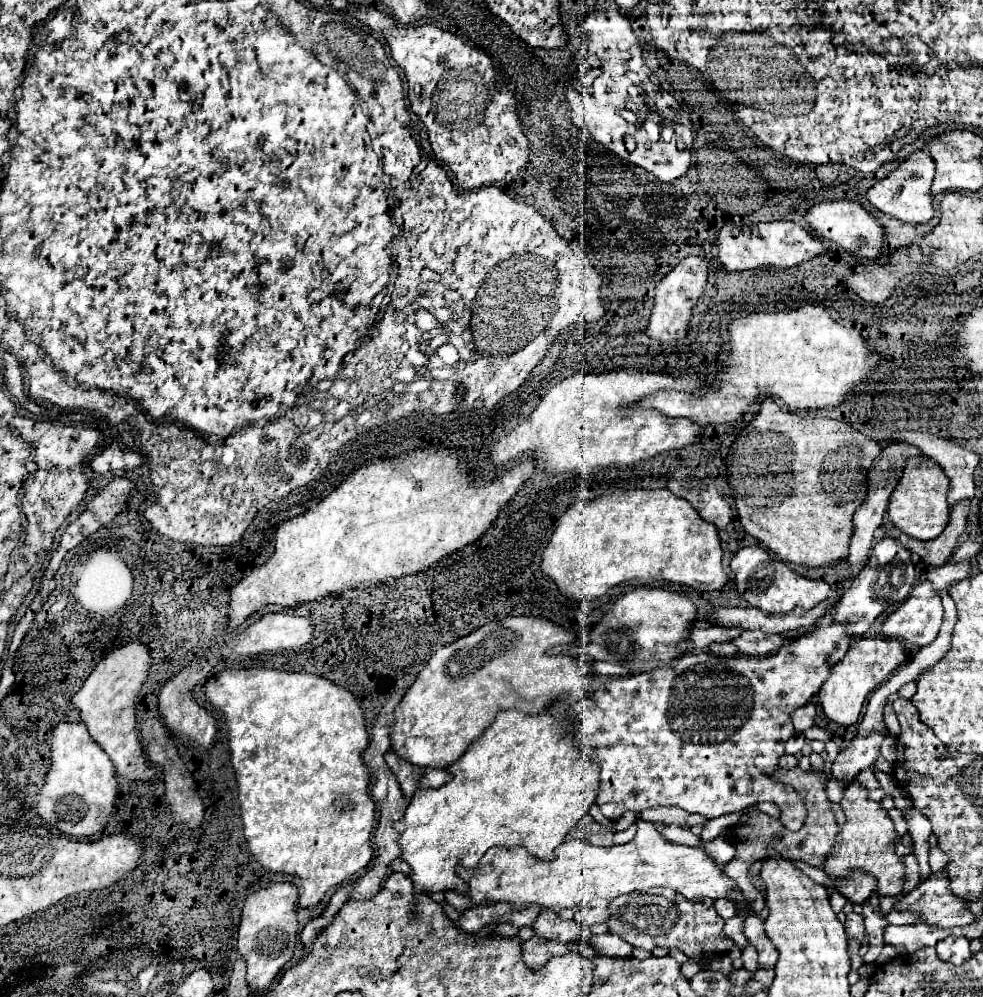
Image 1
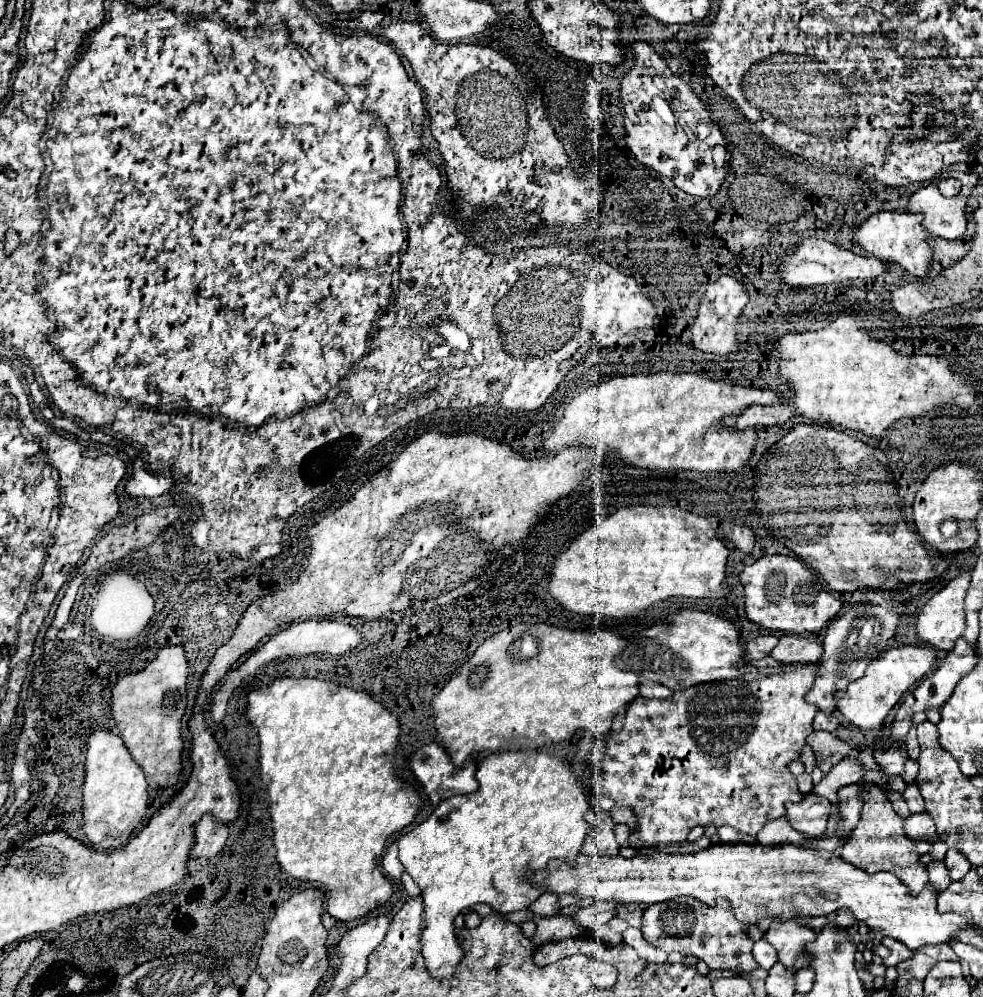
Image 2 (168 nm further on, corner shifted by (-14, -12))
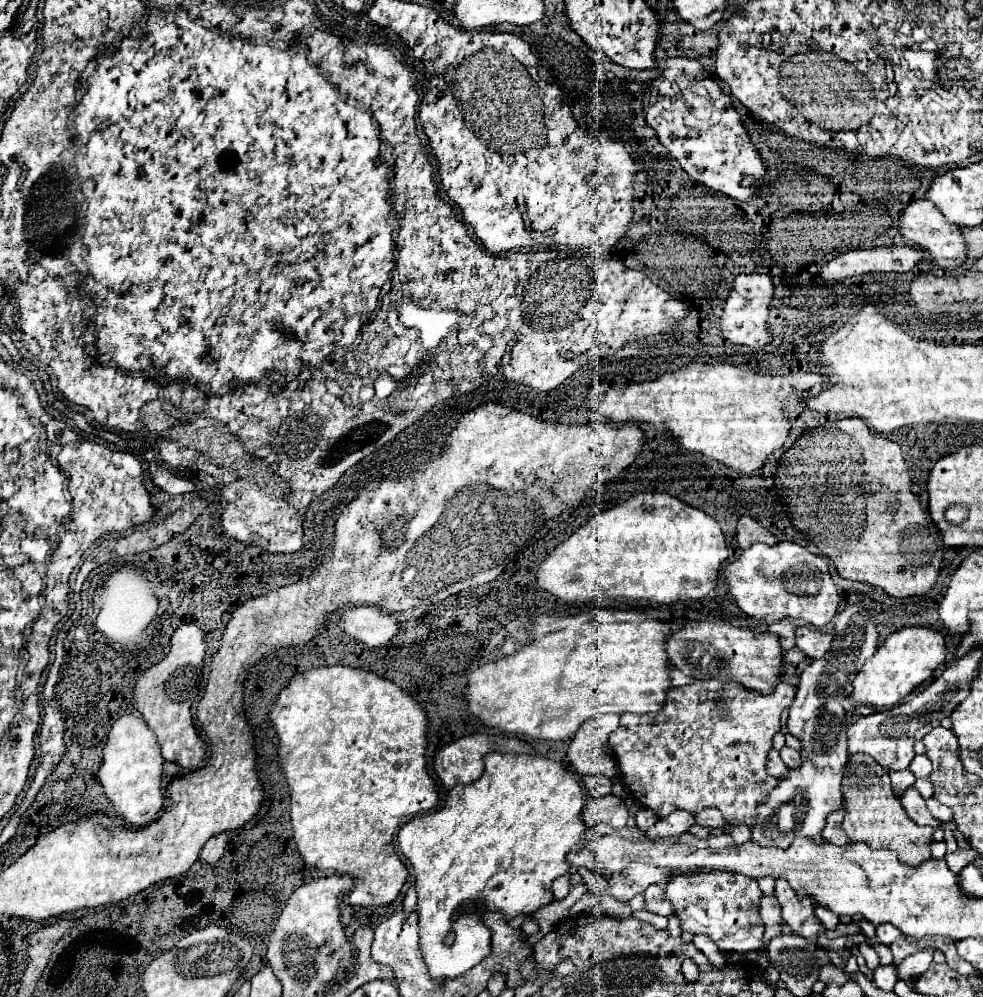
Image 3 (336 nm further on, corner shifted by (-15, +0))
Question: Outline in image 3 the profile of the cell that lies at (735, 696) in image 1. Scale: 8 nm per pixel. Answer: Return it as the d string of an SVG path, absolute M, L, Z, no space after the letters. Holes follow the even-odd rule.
M707 679L669 691L665 707L655 715L621 715L621 723L611 733L609 743L615 751L623 783L643 807L651 807L661 819L675 809L695 815L703 807L717 807L727 823L743 821L751 825L757 815L757 803L777 785L777 779L765 771L765 763L771 751L771 739L781 729L779 717L783 709L791 707L795 691L795 687L779 683L771 695L759 695L739 683Z

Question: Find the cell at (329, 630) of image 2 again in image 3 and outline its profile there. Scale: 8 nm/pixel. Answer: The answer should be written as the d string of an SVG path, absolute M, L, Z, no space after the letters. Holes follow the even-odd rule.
M377 607L347 609L343 611L341 625L347 635L365 643L367 647L383 647L401 631L401 623Z

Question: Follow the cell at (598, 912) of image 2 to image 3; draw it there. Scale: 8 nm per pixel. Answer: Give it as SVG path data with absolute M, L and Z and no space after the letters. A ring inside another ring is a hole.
M633 863L625 871L613 875L607 893L613 895L615 899L629 901L633 895L643 893L653 883L669 883L677 873L681 871L671 871L667 867L655 867L645 863Z

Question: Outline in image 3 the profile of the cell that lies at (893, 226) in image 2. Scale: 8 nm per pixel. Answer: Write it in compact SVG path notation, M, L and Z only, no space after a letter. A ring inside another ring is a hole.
M919 199L915 203L909 203L909 207L903 211L901 215L901 235L921 247L923 251L927 251L933 259L933 263L937 265L945 265L945 269L957 269L965 263L967 259L967 245L965 245L965 237L961 233L961 225L955 225L955 223L947 223L943 219L943 213L931 205L929 199Z

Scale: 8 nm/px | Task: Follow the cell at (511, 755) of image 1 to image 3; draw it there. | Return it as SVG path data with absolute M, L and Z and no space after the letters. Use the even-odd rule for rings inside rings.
M487 753L485 755L485 771L483 775L471 783L471 785L457 785L449 791L447 801L441 809L437 809L435 813L425 813L425 815L415 815L411 821L407 821L401 829L399 829L399 849L401 853L409 859L409 863L413 865L415 871L415 891L419 895L417 901L417 915L419 915L419 937L421 937L421 953L425 959L425 965L431 973L431 977L435 979L455 979L459 975L463 975L465 971L469 971L471 967L475 967L477 963L481 963L481 959L485 959L491 953L491 931L486 927L481 919L481 914L475 911L461 911L461 905L465 901L471 903L483 903L485 911L499 911L505 915L507 921L515 919L517 915L533 915L535 911L539 911L541 907L549 905L553 901L553 891L551 885L557 877L565 875L569 871L569 863L567 863L567 853L577 851L583 845L583 831L585 825L581 821L581 809L583 809L583 797L581 797L581 785L575 779L573 773L569 773L561 763L551 761L551 759L543 759L543 757L531 757L531 755L509 755L509 753ZM453 913L461 913L458 919L452 919Z

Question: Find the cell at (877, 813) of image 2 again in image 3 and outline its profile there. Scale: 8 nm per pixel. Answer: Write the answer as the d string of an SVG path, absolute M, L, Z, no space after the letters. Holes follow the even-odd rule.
M853 755L853 759L845 767L843 799L843 829L851 841L865 841L871 849L893 849L899 853L899 859L903 863L911 865L919 865L921 861L931 857L933 829L921 827L907 817L901 801L891 791L887 771L875 759L867 755Z

